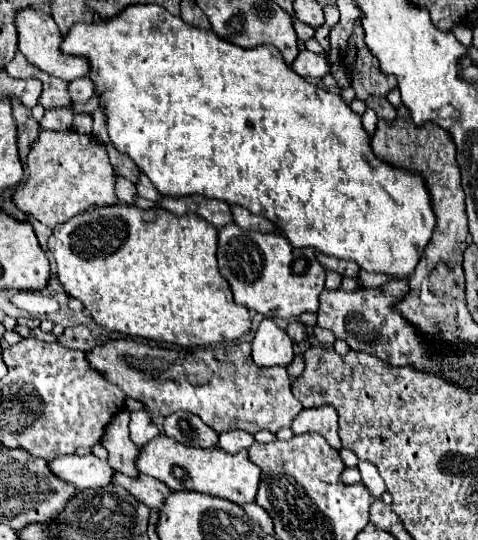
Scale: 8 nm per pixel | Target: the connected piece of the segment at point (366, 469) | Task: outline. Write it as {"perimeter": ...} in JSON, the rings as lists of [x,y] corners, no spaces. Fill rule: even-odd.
{"perimeter":[[[363,460],[357,464],[357,468],[361,472],[361,482],[369,488],[371,496],[375,496],[379,500],[383,496],[383,492],[385,492],[385,484],[383,484],[377,468],[373,464],[369,464],[369,462],[363,462]]]}

